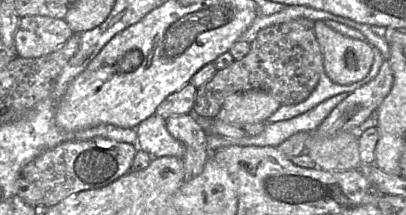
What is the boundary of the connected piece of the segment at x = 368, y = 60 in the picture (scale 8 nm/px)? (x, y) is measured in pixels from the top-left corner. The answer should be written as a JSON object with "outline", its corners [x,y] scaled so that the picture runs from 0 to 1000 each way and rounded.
{"outline":[[[793,93],[776,98],[773,126],[796,251],[798,330],[823,386],[860,395],[901,358],[921,284],[909,195],[842,163]]]}

